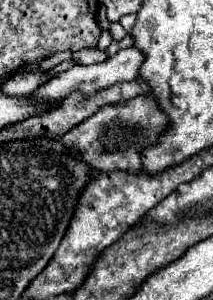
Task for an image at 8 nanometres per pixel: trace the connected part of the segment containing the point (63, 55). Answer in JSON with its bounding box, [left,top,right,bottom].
[40,51,72,71]

